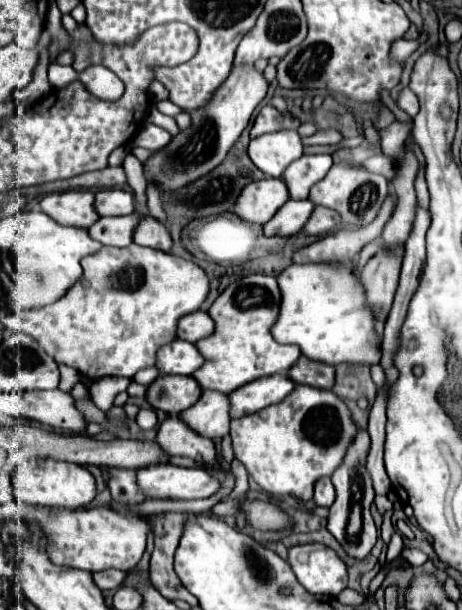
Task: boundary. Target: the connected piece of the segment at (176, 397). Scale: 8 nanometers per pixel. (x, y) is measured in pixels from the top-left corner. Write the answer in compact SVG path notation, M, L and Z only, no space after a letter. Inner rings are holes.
M159 376L155 382L147 386L147 402L155 410L163 410L167 414L179 414L191 408L201 396L201 388L193 378L183 376Z

